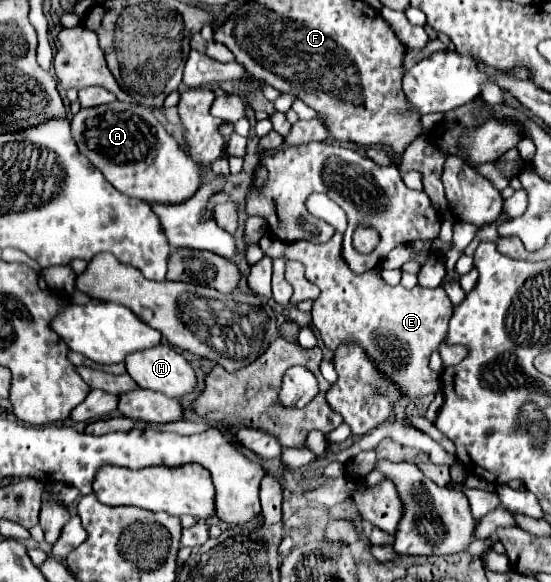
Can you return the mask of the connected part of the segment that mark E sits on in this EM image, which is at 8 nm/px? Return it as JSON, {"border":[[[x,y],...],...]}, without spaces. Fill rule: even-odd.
{"border":[[[312,194],[306,206],[310,208],[312,216],[322,218],[336,228],[336,236],[330,242],[318,246],[302,240],[298,244],[286,246],[278,240],[272,240],[272,236],[268,236],[266,232],[260,240],[260,248],[272,260],[284,258],[304,264],[306,278],[320,288],[320,296],[312,306],[312,324],[326,348],[334,350],[344,340],[360,342],[368,356],[372,356],[376,368],[380,368],[386,376],[392,376],[396,384],[402,384],[400,390],[404,392],[404,400],[400,400],[400,404],[396,406],[396,418],[400,416],[402,422],[408,402],[422,394],[436,394],[436,380],[440,380],[440,376],[428,368],[428,358],[432,350],[436,350],[438,344],[446,338],[448,322],[454,312],[444,292],[444,284],[450,280],[460,280],[460,276],[456,270],[450,270],[438,288],[414,286],[412,290],[406,290],[402,286],[384,284],[378,272],[354,274],[344,264],[344,260],[340,260],[342,232],[346,228],[344,210],[340,210],[340,206],[324,194]]]}

